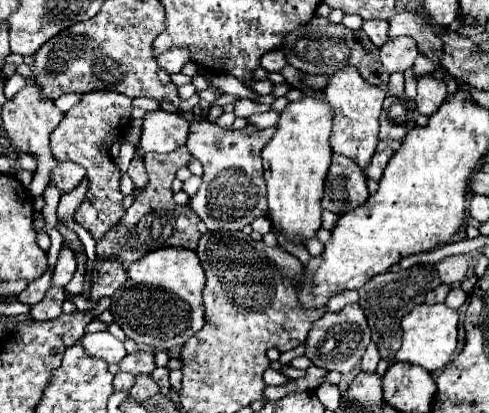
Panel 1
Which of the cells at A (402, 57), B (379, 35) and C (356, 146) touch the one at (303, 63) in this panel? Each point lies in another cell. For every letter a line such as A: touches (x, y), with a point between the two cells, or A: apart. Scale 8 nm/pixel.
A: touches (381, 62)
B: touches (369, 38)
C: touches (358, 72)

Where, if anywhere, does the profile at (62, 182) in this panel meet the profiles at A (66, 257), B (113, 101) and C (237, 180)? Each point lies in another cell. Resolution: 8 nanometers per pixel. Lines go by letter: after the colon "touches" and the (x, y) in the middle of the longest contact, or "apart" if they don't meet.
A: apart
B: touches (77, 163)
C: apart

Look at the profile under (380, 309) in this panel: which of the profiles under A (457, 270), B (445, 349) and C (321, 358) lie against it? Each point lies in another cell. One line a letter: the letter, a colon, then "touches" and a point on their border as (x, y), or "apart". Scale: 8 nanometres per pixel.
A: touches (437, 274)
B: touches (401, 324)
C: touches (366, 320)

